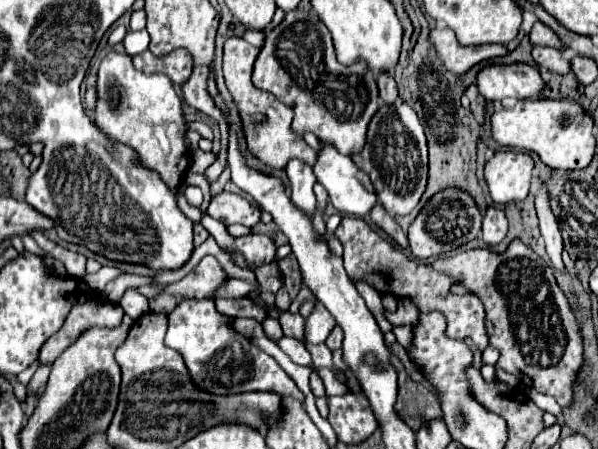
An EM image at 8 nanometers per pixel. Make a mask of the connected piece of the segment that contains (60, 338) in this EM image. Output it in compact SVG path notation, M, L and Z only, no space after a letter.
M84 302L74 306L74 310L70 310L62 330L52 336L40 350L40 364L52 364L84 330L92 328L92 326L104 326L104 328L112 328L118 326L120 320L124 316L124 310L118 304L110 304L110 302Z

